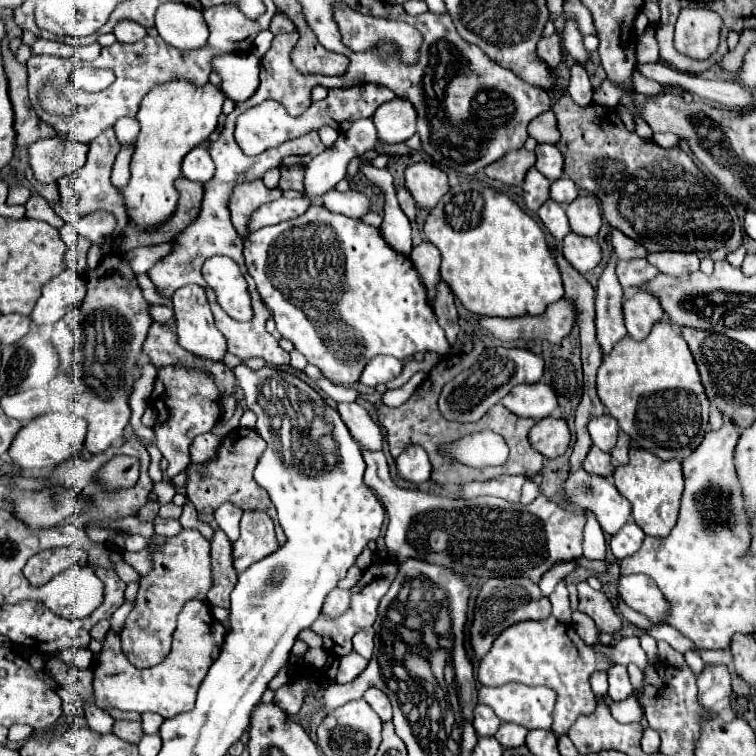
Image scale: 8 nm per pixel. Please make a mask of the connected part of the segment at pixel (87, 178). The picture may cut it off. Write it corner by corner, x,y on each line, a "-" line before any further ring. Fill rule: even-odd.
106,129
104,133
100,133
92,143
90,143
90,151
88,151
88,163
78,169
76,173
70,173
62,179
58,179
58,189
60,189
60,203
64,205
66,211
76,211
80,217
94,213
94,211
108,211
116,217
116,229
110,233
110,241
116,241
116,237
122,235
128,217
126,217
126,209
122,207
122,197
118,195
118,191
114,189
114,185
110,183
110,171
116,159
116,153
120,149
120,143
114,135
114,129

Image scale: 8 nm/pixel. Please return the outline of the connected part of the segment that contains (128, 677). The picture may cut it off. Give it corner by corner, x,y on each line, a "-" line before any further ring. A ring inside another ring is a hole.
188,601
178,615
178,627
174,631
170,655
150,669
136,669
122,653
120,633
108,631
106,639
102,641
102,651
94,663
92,705
104,711
110,707
136,713
152,711
164,719
190,711
190,697
196,697
196,691
208,673
210,661
214,661
220,653
224,637
226,627
210,615
206,601

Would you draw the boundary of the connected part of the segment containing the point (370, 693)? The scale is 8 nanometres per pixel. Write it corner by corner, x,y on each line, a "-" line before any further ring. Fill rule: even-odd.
368,689
364,693
364,699
378,713
378,717
382,721
392,721
392,705
390,705
388,697
380,689

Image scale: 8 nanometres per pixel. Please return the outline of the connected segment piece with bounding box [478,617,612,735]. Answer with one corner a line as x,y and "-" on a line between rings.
554,617
544,621
516,623
500,633
492,649
480,661
478,681
482,685
498,687
506,683
522,685
546,685
558,693
553,711
551,729
556,735
566,735
578,715
590,715
596,709
596,697
590,689
588,677
594,671
606,671
612,663
602,655
596,655
574,629
572,624
562,625

